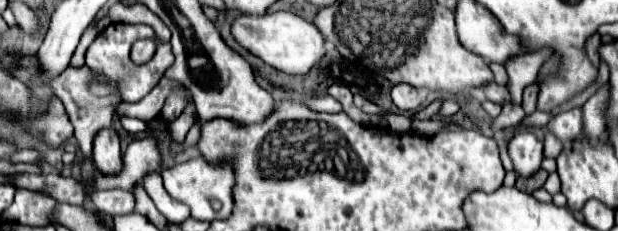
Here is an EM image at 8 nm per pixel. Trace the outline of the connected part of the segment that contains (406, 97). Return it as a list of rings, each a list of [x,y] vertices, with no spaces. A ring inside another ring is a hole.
[[[395,84],[393,90],[391,90],[391,98],[393,98],[393,102],[395,102],[395,106],[399,110],[415,112],[421,106],[417,90],[413,86],[409,86],[409,84]]]

